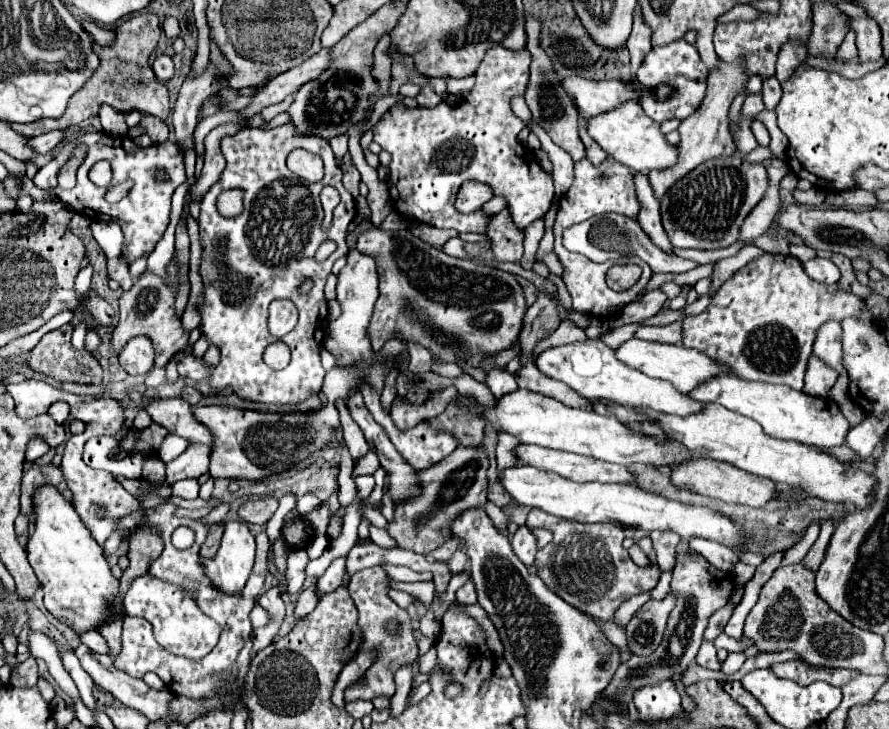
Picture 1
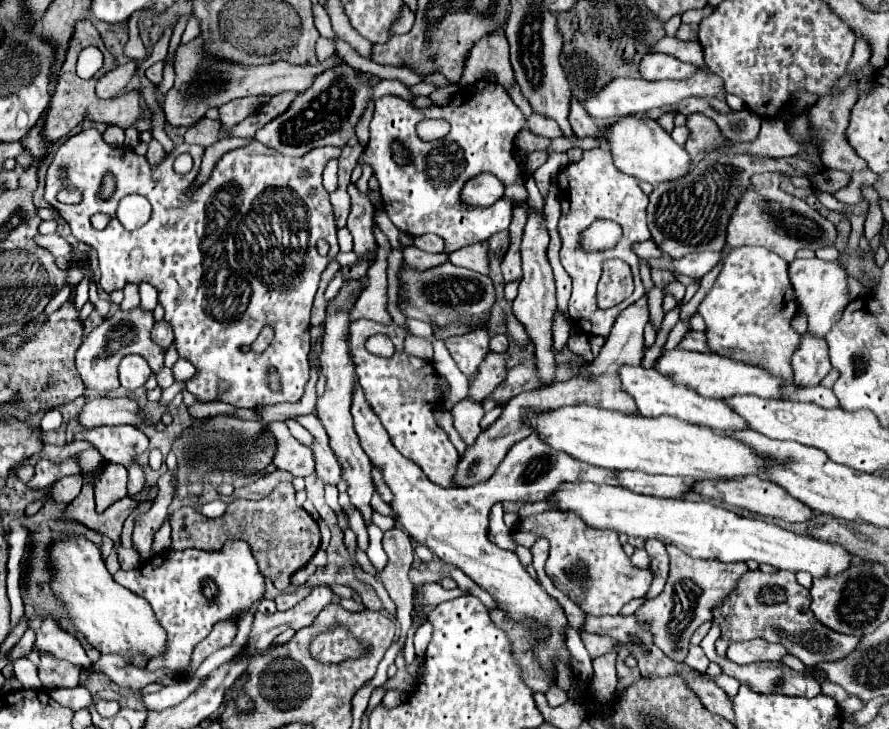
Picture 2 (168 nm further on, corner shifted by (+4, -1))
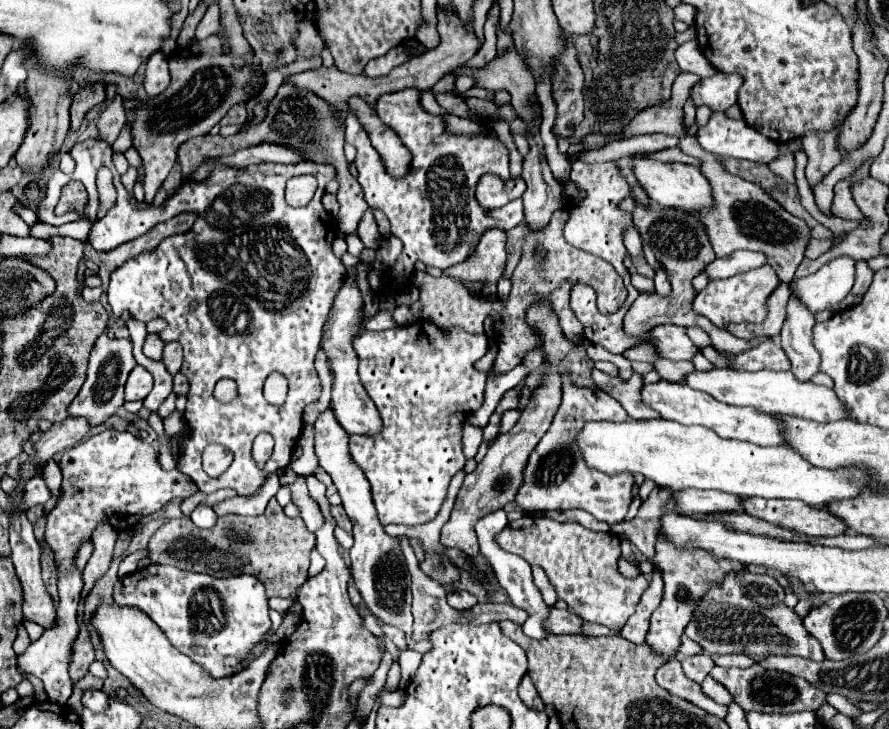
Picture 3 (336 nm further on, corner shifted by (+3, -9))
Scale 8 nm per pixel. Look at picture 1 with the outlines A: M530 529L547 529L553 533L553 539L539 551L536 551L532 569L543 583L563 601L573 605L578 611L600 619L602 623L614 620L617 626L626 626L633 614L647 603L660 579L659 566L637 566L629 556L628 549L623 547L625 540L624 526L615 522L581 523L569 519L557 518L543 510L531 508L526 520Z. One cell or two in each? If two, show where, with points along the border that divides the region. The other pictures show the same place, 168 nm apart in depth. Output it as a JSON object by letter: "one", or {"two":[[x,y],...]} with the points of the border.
{"A":{"two":[[650,590],[644,589],[629,597],[613,614],[612,619]]}}

